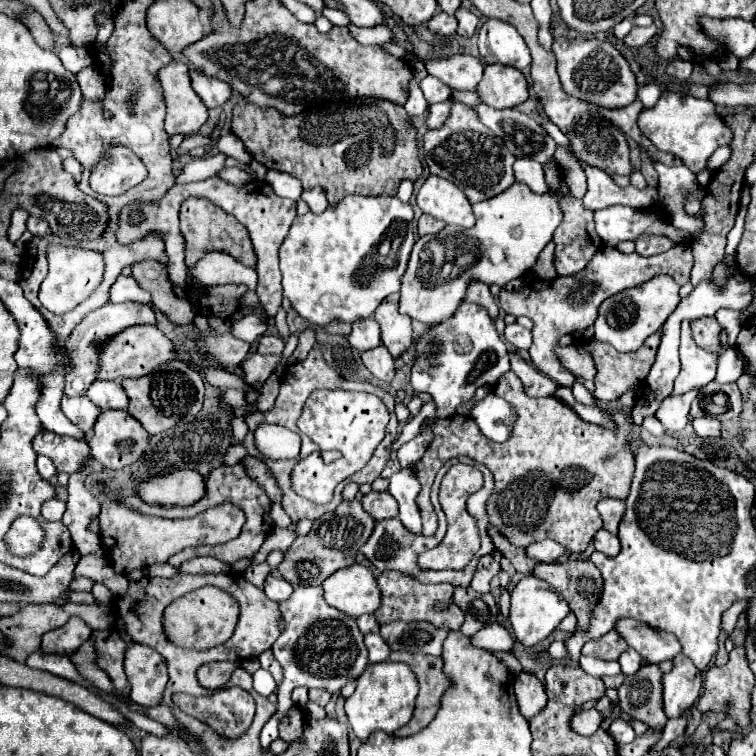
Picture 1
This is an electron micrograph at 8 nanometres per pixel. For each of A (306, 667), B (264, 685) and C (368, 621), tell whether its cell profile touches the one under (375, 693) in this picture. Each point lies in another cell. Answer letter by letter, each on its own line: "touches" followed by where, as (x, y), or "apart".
A: touches (364, 669)
B: apart
C: apart

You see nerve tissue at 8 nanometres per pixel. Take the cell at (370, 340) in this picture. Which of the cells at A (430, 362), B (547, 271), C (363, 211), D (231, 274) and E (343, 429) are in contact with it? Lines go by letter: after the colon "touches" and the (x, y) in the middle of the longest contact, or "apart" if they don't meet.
A: apart
B: apart
C: touches (362, 318)
D: apart
E: apart

